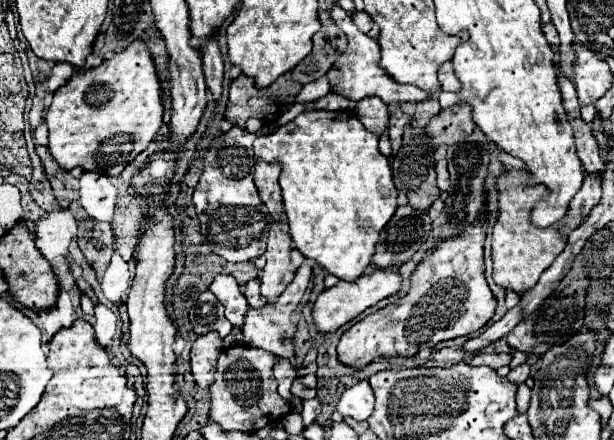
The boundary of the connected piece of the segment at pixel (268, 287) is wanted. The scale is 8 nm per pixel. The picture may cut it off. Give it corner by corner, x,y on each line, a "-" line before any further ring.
273,223
267,239
267,265
261,273
261,295
267,299
269,305
277,303
285,287
293,279
293,271
289,265
289,251
291,251
291,235
283,231
283,223

